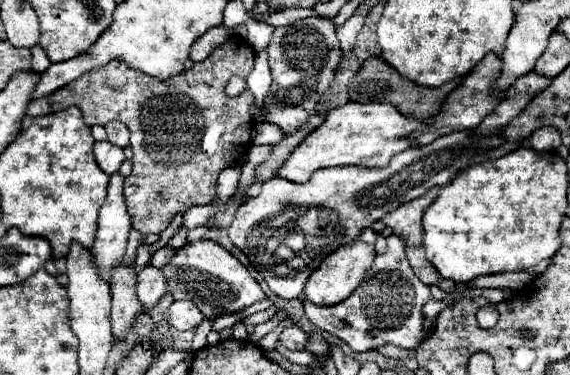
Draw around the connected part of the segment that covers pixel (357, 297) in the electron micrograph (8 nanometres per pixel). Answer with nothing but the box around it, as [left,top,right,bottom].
[303,234,431,352]

